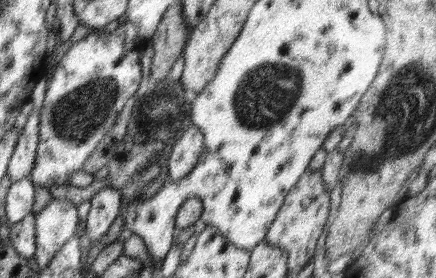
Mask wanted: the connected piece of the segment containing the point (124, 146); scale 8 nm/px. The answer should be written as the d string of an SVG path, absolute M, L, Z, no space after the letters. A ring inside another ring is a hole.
M171 75L163 78L160 82L157 82L150 86L149 91L140 99L140 102L136 103L135 111L130 116L129 124L127 127L127 134L125 135L123 142L119 145L119 149L114 157L110 160L110 163L106 166L109 167L109 175L102 182L97 181L91 183L86 188L67 185L52 185L48 188L49 192L54 198L57 199L69 199L73 204L78 206L82 202L88 202L96 193L99 193L104 186L110 186L113 189L120 190L123 185L136 175L139 176L143 170L151 165L160 165L161 171L158 177L155 177L152 181L146 184L139 191L142 193L144 200L148 200L153 197L160 189L169 181L169 168L167 163L170 162L170 153L175 143L181 138L181 135L192 125L191 123L191 96L186 93L182 84L173 80Z

